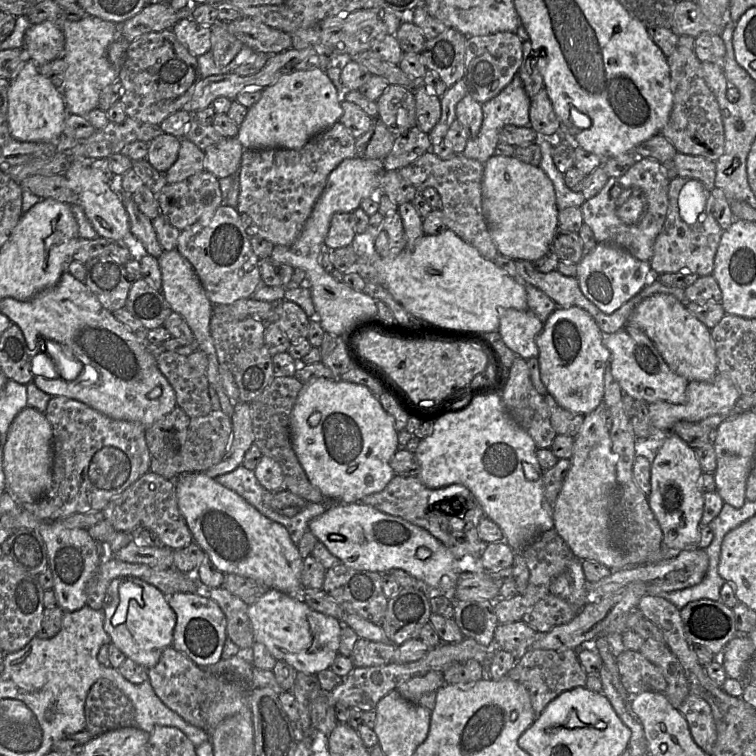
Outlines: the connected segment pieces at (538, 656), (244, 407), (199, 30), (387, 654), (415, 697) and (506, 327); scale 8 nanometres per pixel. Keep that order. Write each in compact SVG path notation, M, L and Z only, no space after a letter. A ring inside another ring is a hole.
M572 649L527 651L507 674L507 677L528 690L533 710L537 716L563 692L576 687L586 687L588 676L579 661L578 651Z
M241 401L236 403L231 421L232 438L226 455L218 464L204 471L207 476L213 479L239 467L243 462L245 453L254 444L250 403Z
M182 18L172 28L177 40L195 57L211 50L211 29L193 19Z
M359 638L349 656L355 667L384 666L393 662L397 646Z
M429 671L399 683L395 690L409 702L432 711L436 703L437 691L445 685L441 672Z
M504 309L501 311L498 333L510 350L527 360L538 358L536 337L543 326L544 323L530 310Z

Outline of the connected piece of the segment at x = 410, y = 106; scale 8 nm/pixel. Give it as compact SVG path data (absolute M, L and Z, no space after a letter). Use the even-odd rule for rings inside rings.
M389 84L376 100L378 118L396 137L417 126L414 90Z

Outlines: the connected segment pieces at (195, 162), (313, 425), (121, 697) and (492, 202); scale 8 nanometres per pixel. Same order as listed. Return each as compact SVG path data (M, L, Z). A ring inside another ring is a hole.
M182 138L175 163L164 173L168 184L181 182L204 171L205 152L193 142Z
M317 378L300 391L290 416L292 447L310 483L326 499L339 503L360 503L370 494L382 491L395 476L390 461L398 450L394 419L368 388L341 379Z
M101 678L91 687L85 702L86 729L95 737L104 732L135 726L133 704L111 680Z
M494 154L484 164L481 196L482 213L499 254L535 262L547 253L558 226L559 209L553 183L539 166Z

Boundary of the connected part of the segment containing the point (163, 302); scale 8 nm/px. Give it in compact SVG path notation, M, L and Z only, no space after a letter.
M144 278L132 284L125 307L149 330L164 325L172 312L162 291L154 289Z

